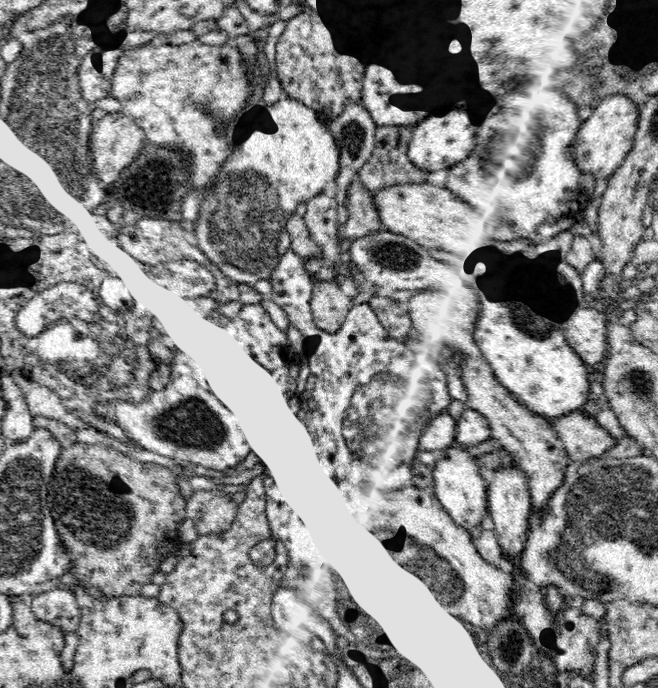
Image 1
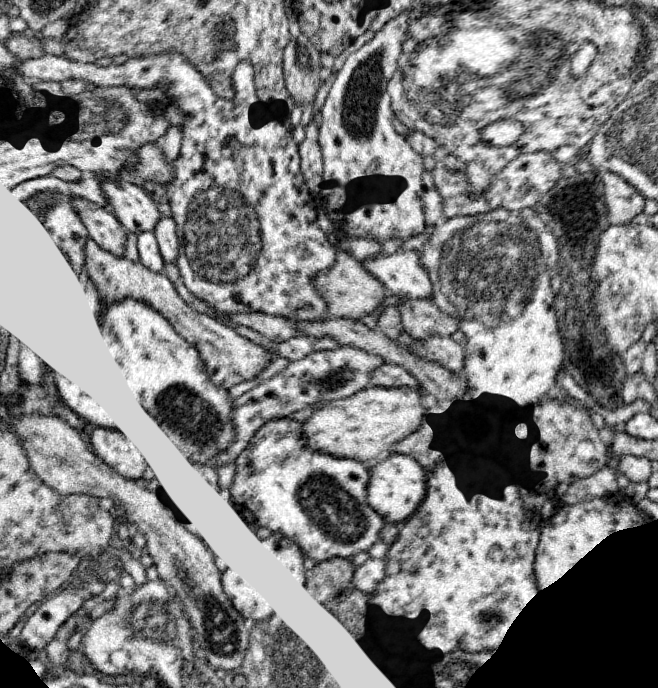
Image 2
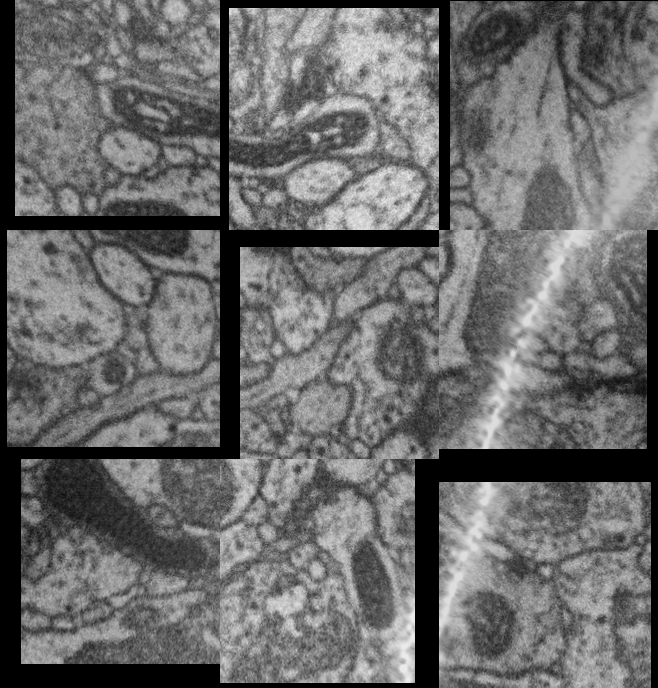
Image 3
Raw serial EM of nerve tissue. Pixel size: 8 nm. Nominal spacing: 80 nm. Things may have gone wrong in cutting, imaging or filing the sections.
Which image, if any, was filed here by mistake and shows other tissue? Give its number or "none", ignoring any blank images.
none

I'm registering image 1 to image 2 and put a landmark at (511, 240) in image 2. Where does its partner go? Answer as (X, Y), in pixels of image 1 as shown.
(212, 218)

